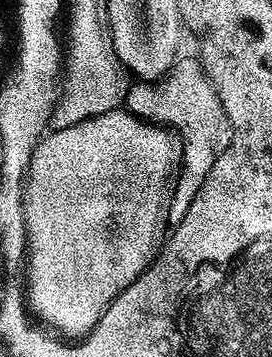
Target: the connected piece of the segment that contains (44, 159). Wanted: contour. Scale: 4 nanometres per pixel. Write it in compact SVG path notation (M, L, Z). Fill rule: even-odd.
M122 108L46 132L33 152L25 181L25 222L29 231L27 297L48 326L63 335L89 333L105 308L139 279L167 236L167 214L182 164L183 147L176 133L140 121Z

